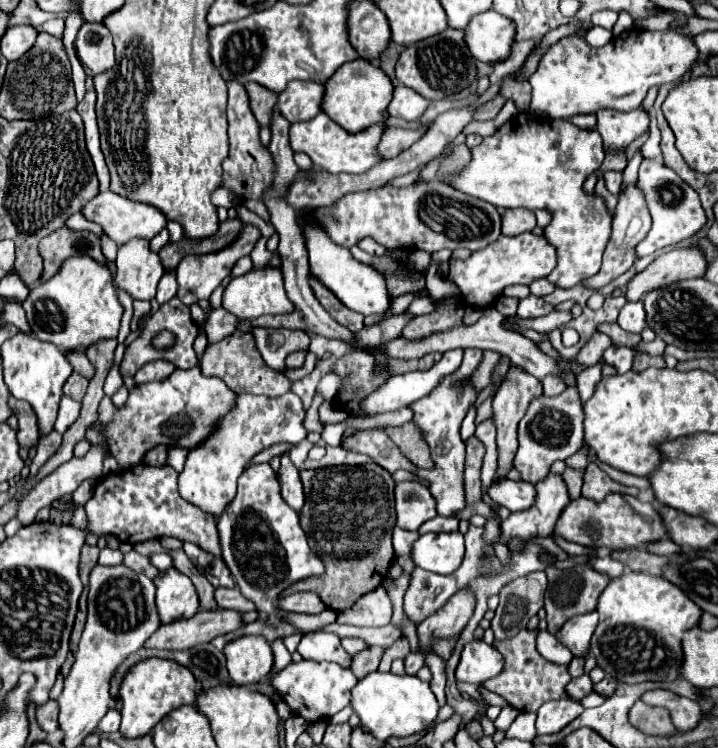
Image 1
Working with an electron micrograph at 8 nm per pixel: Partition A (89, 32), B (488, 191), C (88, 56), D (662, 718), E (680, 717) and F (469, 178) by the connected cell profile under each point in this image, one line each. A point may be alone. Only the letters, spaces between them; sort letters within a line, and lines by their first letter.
A C
B F
D
E

